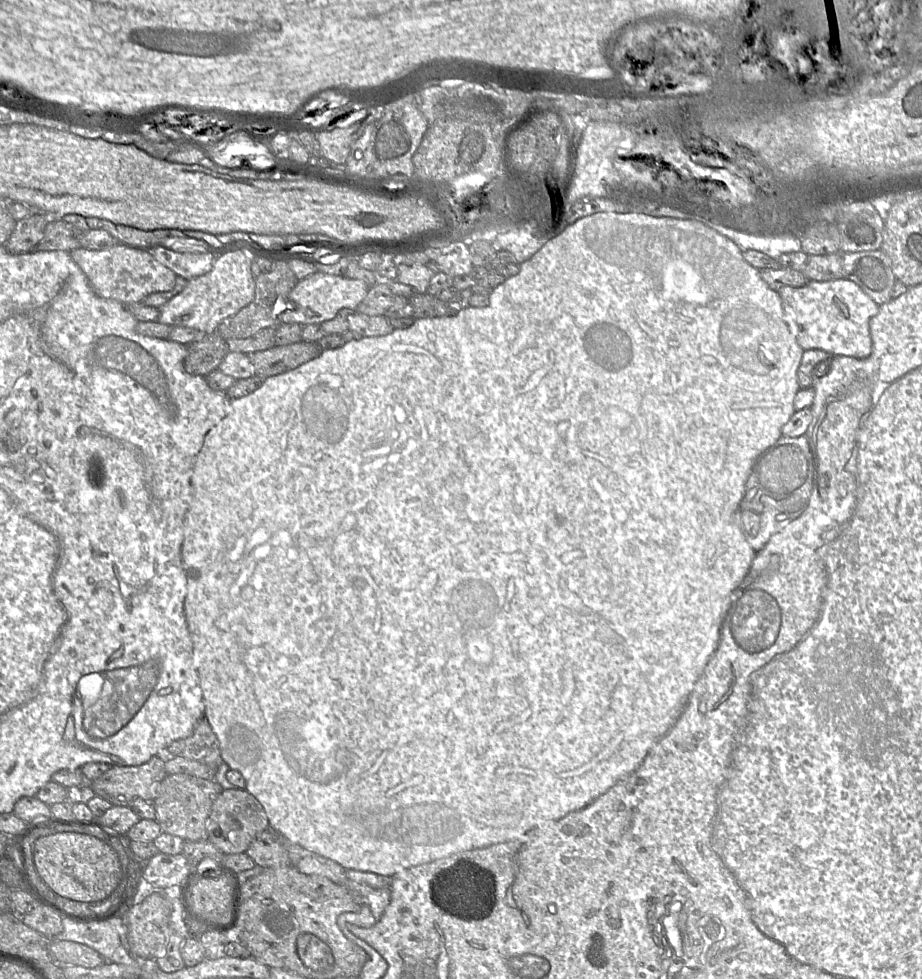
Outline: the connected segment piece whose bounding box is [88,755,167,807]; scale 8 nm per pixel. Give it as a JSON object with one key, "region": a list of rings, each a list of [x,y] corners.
{"region":[[[155,755],[137,766],[112,765],[90,783],[95,795],[113,805],[130,806],[135,799],[154,800],[158,785],[166,777],[165,755]]]}

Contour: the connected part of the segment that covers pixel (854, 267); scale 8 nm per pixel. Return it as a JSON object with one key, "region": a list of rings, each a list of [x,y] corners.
{"region":[[[881,250],[841,253],[843,278],[856,283],[879,306],[892,299],[896,277],[891,268],[890,258]]]}

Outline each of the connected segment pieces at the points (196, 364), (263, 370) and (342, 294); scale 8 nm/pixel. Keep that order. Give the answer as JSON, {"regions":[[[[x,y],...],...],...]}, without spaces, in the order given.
{"regions":[[[[218,332],[203,334],[197,341],[187,345],[184,369],[191,375],[206,377],[218,367],[230,352],[226,340]]],[[[301,340],[293,344],[254,352],[249,354],[249,357],[255,367],[255,375],[269,378],[313,361],[322,353],[322,346],[316,341]]],[[[316,272],[299,280],[290,291],[288,300],[291,302],[291,309],[280,314],[280,322],[296,323],[302,326],[321,324],[333,319],[340,311],[355,311],[366,297],[369,288],[362,280]]]]}

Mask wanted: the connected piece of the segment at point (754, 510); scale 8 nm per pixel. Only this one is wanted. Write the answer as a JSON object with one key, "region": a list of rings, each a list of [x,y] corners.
{"region":[[[780,436],[756,460],[739,507],[739,523],[757,553],[769,539],[797,519],[807,508],[815,481],[815,459],[807,436]]]}

